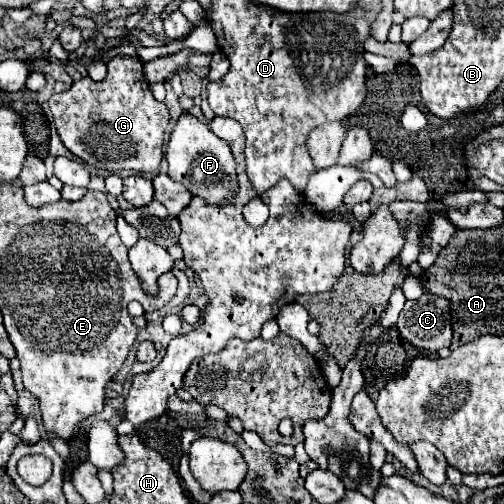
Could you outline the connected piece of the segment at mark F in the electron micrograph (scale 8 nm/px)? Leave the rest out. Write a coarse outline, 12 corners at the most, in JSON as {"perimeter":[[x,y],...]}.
{"perimeter":[[182,114],[168,176],[208,204],[236,196],[228,142]]}

